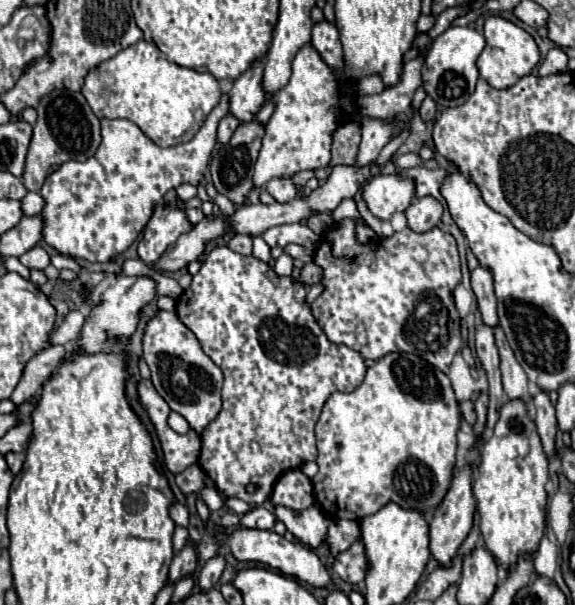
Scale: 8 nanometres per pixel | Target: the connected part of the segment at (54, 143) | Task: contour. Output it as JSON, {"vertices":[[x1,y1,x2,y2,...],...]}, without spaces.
{"vertices":[[54,90,42,96,38,104,38,120,34,124,34,136,26,156,26,168,22,182,30,192,38,192,48,174,68,160,88,160,100,146,100,120,90,110,82,92]]}

